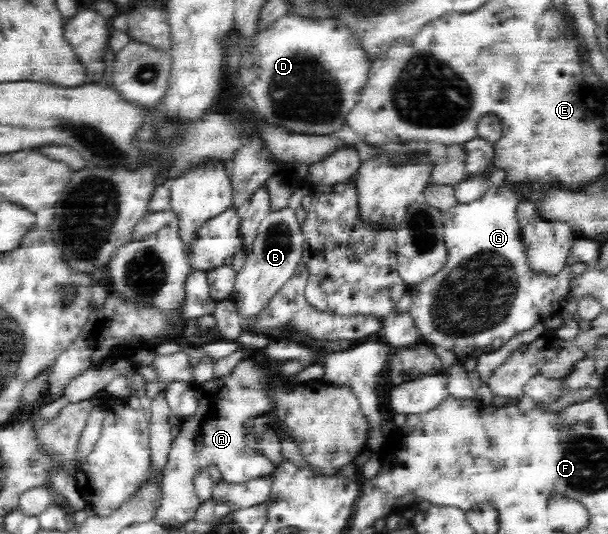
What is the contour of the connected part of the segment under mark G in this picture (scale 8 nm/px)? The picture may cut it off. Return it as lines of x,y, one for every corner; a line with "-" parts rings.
506,179
499,187
491,185
482,199
466,204
456,203
451,209
448,209
443,213
443,239
447,251
446,264
442,267
442,269
440,269
440,271
434,273
434,275
424,277
422,281
418,281
416,285
409,288
411,292
411,306
408,311
411,313
415,326
420,333
422,342
432,347
440,346
446,350
453,351
453,353
459,357
460,361
464,361
466,358
473,358
474,360
477,360
482,354
492,353
493,351
496,351
496,349
500,349
500,347
506,344
510,339
516,337
516,335
520,335
520,333
524,333
524,331
532,329
536,323
541,323
543,317
548,317
559,313
565,297
569,295
572,279
582,275
582,273
588,271
590,267
576,261
574,268
567,268
560,271
560,273
556,276
532,274
531,270
528,268
524,254
522,254
522,244
520,244
521,234
519,231
519,222
517,221
516,213
518,203
527,197
534,197
534,194
536,193
537,192
534,190
534,185
530,183
512,183

